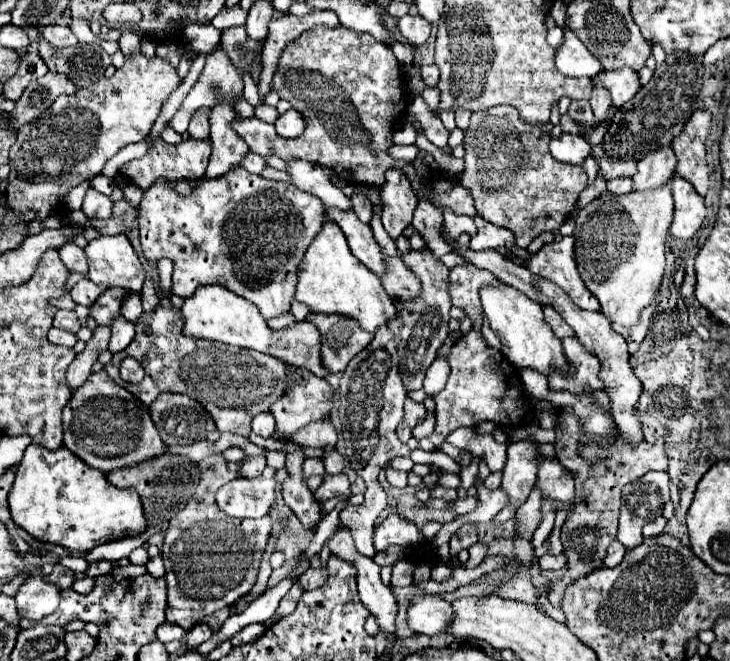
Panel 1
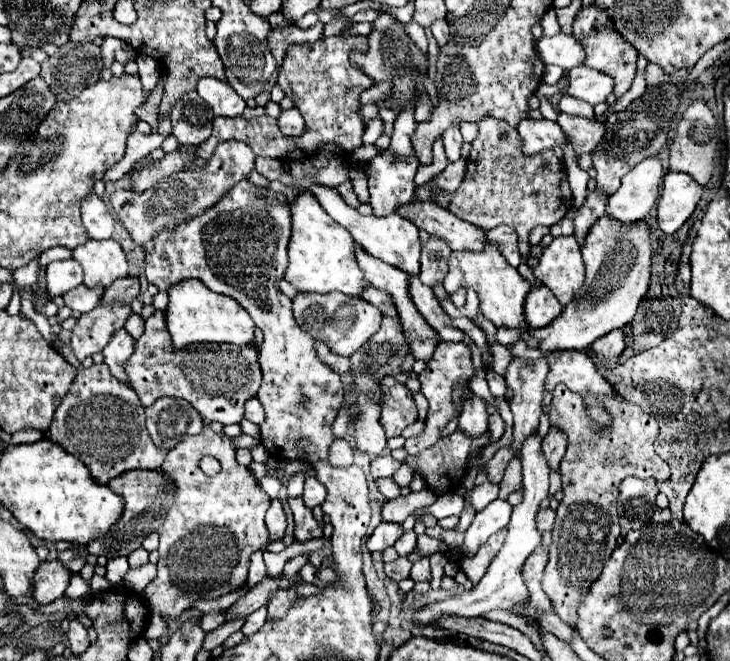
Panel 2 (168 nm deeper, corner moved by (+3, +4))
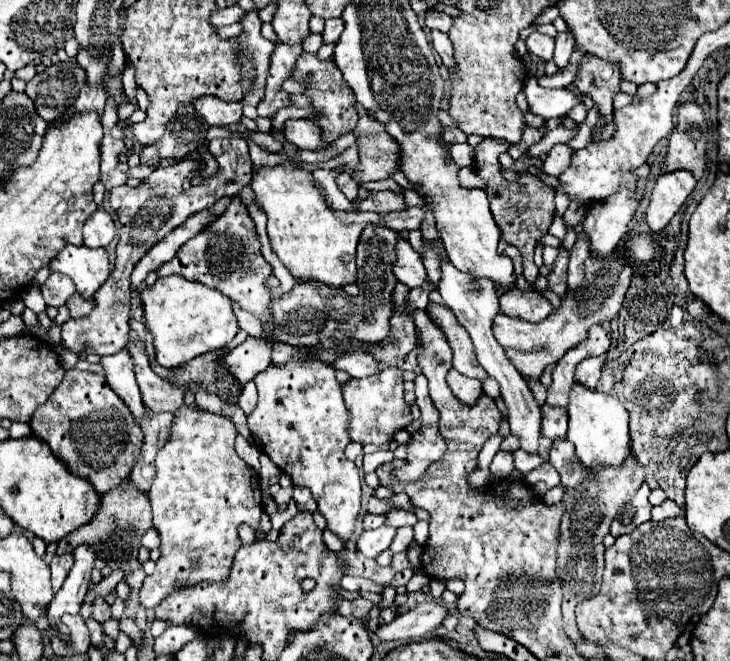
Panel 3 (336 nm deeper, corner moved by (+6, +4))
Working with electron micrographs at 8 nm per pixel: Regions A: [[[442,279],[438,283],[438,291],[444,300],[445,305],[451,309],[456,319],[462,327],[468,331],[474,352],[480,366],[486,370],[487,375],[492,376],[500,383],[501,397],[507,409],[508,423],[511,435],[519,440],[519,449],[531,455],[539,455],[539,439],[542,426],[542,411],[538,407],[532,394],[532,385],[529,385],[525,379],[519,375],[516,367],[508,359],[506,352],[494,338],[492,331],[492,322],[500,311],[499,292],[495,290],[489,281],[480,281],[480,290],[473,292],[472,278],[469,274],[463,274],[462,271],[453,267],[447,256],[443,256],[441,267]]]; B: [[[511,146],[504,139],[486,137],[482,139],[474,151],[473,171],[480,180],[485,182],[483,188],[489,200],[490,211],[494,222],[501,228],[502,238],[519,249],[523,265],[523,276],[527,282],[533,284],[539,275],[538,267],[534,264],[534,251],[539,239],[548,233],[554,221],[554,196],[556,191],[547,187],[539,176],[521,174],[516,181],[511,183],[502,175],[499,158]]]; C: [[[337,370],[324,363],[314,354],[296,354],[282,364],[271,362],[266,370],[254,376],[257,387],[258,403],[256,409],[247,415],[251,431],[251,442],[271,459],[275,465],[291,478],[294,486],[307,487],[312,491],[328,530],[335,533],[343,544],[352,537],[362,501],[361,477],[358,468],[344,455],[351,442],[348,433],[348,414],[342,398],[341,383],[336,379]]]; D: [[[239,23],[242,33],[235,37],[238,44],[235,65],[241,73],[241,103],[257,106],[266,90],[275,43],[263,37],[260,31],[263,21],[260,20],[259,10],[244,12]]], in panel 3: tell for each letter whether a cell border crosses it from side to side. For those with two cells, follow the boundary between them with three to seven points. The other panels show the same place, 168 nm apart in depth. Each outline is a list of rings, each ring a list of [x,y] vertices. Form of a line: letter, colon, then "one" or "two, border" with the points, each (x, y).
A: one
B: one
C: one
D: one

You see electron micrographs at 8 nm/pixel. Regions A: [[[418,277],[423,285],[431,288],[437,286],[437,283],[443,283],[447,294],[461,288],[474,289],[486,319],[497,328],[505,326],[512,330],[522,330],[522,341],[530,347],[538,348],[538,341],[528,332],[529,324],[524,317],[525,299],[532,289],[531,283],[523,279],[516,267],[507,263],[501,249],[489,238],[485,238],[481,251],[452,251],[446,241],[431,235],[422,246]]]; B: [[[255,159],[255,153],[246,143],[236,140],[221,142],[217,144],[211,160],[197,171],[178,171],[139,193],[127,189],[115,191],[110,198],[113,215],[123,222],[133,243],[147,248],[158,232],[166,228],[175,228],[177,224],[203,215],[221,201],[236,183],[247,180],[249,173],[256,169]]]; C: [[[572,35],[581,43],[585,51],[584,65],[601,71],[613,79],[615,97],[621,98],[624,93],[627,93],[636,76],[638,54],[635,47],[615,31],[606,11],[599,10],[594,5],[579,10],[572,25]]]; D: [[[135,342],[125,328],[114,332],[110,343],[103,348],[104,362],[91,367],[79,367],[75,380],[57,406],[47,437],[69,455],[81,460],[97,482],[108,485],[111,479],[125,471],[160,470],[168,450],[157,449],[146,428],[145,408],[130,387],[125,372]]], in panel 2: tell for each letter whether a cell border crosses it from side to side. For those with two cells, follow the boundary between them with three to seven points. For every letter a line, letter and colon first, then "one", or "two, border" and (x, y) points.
A: two, border (452, 251), (447, 261), (448, 270), (442, 282)
B: one
C: one
D: two, border (104, 362), (108, 371), (115, 378), (129, 386)

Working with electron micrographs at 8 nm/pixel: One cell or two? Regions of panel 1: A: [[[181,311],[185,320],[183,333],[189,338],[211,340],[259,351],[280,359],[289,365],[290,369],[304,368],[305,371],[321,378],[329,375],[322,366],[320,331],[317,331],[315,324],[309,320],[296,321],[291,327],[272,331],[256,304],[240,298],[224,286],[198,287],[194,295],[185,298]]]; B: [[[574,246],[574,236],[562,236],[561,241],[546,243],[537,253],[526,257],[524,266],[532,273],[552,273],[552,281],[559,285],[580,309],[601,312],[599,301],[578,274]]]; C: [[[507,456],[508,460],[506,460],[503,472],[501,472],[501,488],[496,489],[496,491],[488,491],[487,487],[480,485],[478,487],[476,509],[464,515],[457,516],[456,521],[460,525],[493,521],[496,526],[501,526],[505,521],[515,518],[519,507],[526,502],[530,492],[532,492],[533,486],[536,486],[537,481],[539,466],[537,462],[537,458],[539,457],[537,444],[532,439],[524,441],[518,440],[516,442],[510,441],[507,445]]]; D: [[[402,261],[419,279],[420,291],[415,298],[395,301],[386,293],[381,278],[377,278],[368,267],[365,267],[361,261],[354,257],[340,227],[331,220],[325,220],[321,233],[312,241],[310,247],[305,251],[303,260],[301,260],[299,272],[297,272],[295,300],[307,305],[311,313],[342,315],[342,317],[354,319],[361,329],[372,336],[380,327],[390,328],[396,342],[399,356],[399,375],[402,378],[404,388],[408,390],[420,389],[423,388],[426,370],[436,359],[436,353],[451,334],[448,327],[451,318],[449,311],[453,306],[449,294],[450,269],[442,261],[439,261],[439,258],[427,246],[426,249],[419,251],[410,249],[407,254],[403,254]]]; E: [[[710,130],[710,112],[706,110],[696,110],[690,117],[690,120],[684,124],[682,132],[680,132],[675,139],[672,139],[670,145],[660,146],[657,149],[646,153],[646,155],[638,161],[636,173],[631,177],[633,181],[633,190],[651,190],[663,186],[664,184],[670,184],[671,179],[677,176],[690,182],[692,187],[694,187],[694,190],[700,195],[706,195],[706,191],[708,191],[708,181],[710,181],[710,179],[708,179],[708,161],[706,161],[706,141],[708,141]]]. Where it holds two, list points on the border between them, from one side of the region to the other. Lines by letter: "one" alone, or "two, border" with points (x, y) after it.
A: one
B: one
C: two, border (501, 487), (506, 496), (506, 502), (493, 516), (493, 520)
D: two, border (395, 301), (393, 304), (396, 315), (387, 326)
E: two, border (671, 144), (676, 160), (675, 175)

